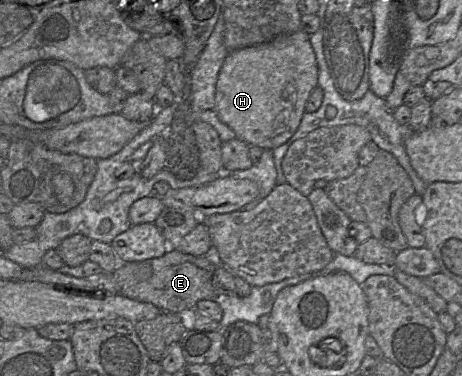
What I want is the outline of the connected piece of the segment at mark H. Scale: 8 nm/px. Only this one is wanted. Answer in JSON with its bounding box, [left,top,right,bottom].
[214,30,318,150]

